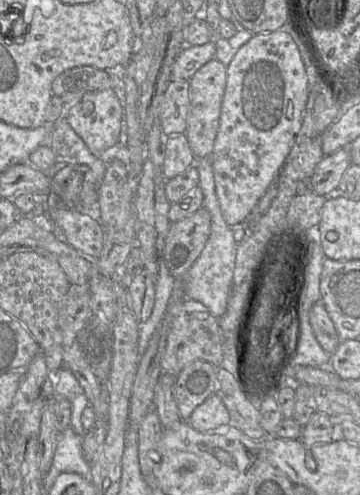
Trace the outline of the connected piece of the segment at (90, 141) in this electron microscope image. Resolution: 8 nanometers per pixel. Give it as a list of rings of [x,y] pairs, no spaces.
[[[111,88],[87,92],[71,105],[65,105],[64,116],[91,153],[108,164],[114,156],[114,151],[121,145],[119,141],[124,116],[124,108],[115,92]]]

